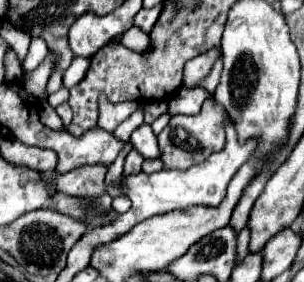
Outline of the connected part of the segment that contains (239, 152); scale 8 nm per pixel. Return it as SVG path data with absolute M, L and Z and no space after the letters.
M226 121L224 129L226 134L225 149L211 155L207 161L203 161L195 167L189 167L187 171L163 169L163 171L153 173L153 175L147 175L141 171L139 175L127 175L127 177L123 175L121 183L107 183L105 191L111 197L125 195L131 199L131 209L113 221L113 223L117 223L115 227L123 229L123 235L125 235L137 223L141 223L149 217L155 217L155 215L163 215L163 213L169 213L175 209L187 209L191 205L213 205L213 207L217 207L225 197L225 189L227 189L231 177L255 153L255 147L257 147L255 139L241 145L237 141L237 135L235 135L235 129L233 129L231 122Z

